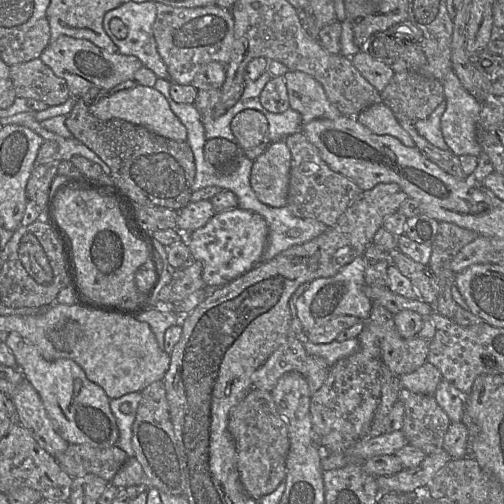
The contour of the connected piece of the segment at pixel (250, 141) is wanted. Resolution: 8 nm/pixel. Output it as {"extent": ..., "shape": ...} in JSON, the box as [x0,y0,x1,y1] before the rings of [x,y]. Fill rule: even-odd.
{"extent":[231,109,269,154],"shape":[[[255,109],[239,112],[231,122],[231,130],[239,142],[240,154],[263,142],[269,142],[266,140],[268,129],[267,118]]]}

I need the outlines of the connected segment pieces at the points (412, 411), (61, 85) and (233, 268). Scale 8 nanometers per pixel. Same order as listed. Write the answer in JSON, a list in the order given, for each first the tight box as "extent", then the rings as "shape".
[{"extent":[399,388,451,455],"shape":[[[402,388],[399,400],[405,408],[401,430],[408,444],[421,449],[426,455],[444,448],[444,437],[451,421],[434,396]]]},{"extent":[10,58,70,106],"shape":[[[40,58],[10,66],[10,77],[16,97],[39,100],[48,106],[61,105],[70,98],[70,91],[66,81],[56,76]]]},{"extent":[184,207,268,287],"shape":[[[237,207],[216,213],[203,227],[184,234],[187,234],[191,258],[203,265],[205,287],[221,287],[261,263],[268,225],[259,214]]]}]

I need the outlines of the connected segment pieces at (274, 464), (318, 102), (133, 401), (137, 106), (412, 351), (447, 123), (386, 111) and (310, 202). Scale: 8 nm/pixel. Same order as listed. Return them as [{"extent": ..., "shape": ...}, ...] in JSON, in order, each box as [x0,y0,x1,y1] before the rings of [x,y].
[{"extent":[228,388,290,500],"shape":[[[252,388],[229,412],[228,430],[237,451],[240,481],[252,500],[272,493],[286,476],[290,441],[286,422],[279,414],[271,392]]]},{"extent":[283,70,341,125],"shape":[[[290,70],[283,77],[289,107],[300,113],[303,125],[315,119],[334,119],[341,115],[329,101],[321,83],[310,74]]]},{"extent":[109,392,141,457],"shape":[[[133,392],[117,399],[110,399],[109,406],[116,419],[119,437],[115,446],[122,449],[129,457],[134,457],[131,446],[132,425],[135,420],[137,407],[141,401],[141,393]]]},{"extent":[89,84,187,141],"shape":[[[137,84],[134,88],[121,90],[89,105],[89,111],[100,120],[125,120],[143,126],[162,137],[176,141],[187,141],[186,127],[173,113],[165,96],[154,87]]]},{"extent":[367,302,429,378],"shape":[[[372,302],[367,326],[378,337],[383,363],[399,378],[420,368],[429,353],[429,342],[419,336],[403,338],[395,325],[394,315]]]},{"extent":[441,69,482,156],"shape":[[[451,69],[441,81],[446,110],[441,117],[441,129],[449,149],[457,156],[480,156],[477,123],[482,103],[477,101],[461,84]]]},{"extent":[357,101,416,147],"shape":[[[381,101],[362,111],[357,116],[357,120],[377,135],[391,135],[405,146],[416,147],[410,134],[400,125],[394,112]]]},{"extent":[285,132,363,227],"shape":[[[303,132],[288,136],[285,142],[291,151],[288,207],[296,217],[318,220],[328,227],[334,226],[363,190],[349,178],[333,171]]]}]

